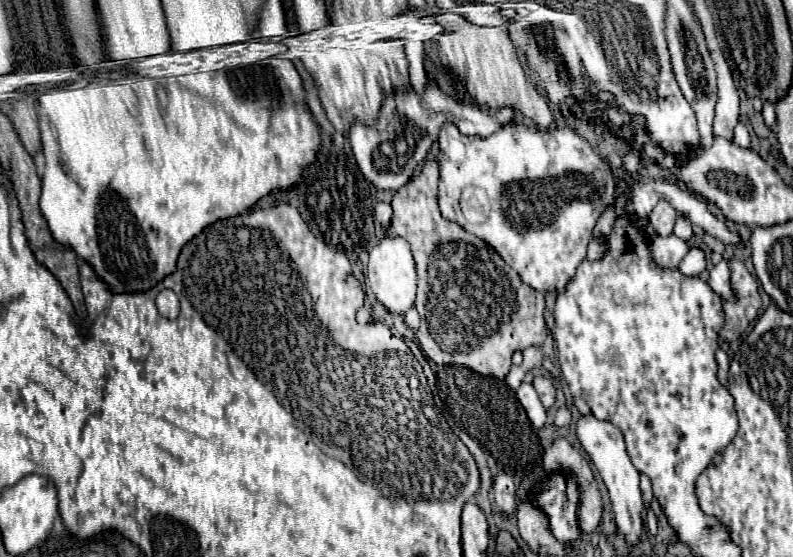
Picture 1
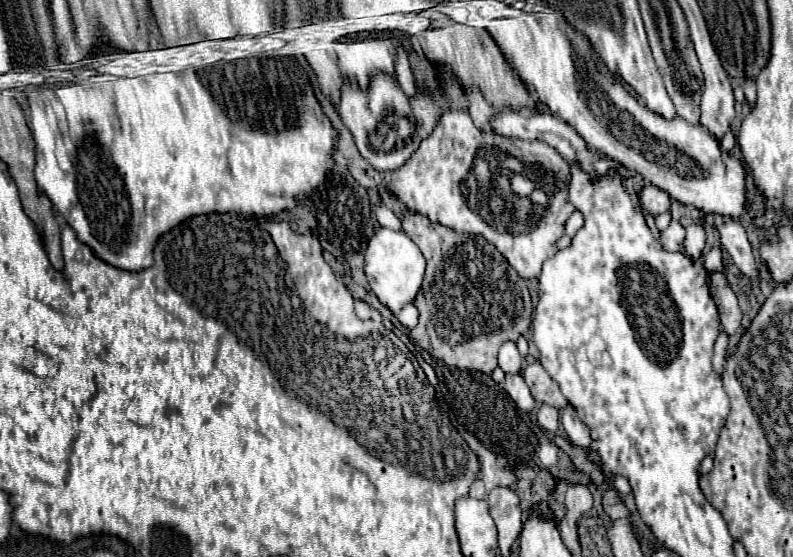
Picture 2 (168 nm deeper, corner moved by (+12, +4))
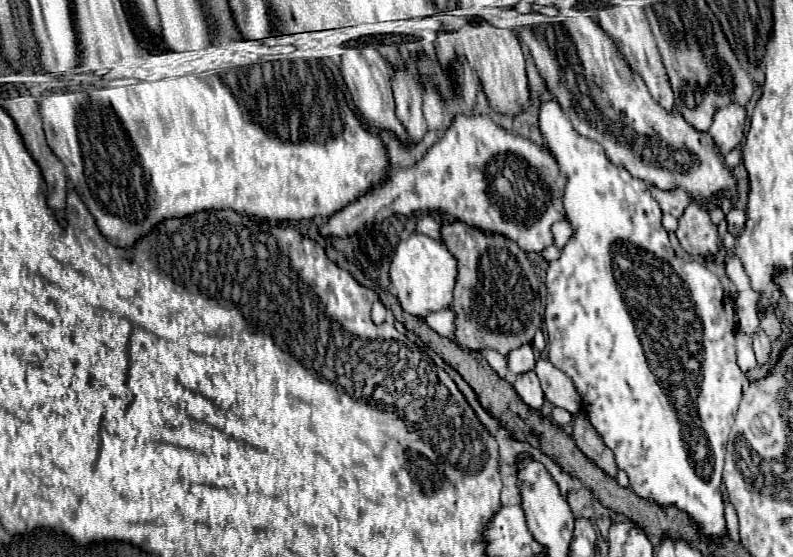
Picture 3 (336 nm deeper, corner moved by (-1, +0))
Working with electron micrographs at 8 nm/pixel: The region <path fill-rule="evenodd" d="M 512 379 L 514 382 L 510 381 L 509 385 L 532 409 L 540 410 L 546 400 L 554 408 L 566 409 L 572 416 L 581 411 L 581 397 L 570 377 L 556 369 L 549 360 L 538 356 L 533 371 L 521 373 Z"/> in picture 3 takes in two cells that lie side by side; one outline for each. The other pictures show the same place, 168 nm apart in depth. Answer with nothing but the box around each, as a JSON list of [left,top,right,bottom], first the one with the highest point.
[[533,356,581,416],[509,371,545,410]]

